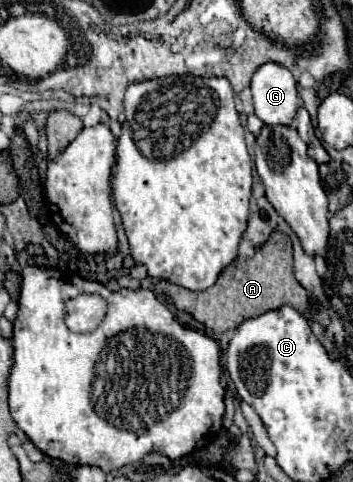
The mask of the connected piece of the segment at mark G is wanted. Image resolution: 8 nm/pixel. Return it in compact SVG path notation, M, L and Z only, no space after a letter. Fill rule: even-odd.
M264 63L256 69L250 83L254 113L266 125L290 125L298 109L298 85L290 69L282 63Z

